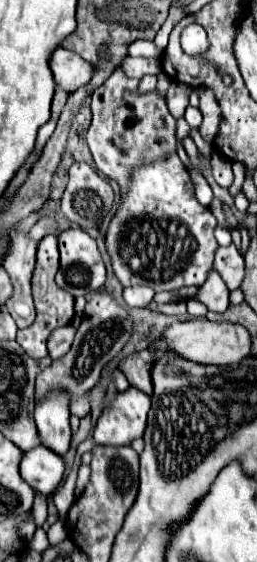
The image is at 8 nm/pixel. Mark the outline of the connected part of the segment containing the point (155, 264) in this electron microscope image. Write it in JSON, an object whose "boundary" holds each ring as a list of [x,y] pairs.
{"boundary":[[[173,151],[165,155],[163,159],[141,163],[131,171],[131,179],[127,185],[127,195],[121,199],[109,229],[105,237],[107,253],[111,257],[113,271],[123,287],[131,285],[147,285],[153,291],[173,291],[179,287],[189,285],[203,285],[207,279],[207,273],[213,265],[217,241],[215,231],[217,219],[209,211],[209,207],[203,207],[195,197],[195,187],[191,181],[191,175],[179,155]]]}

